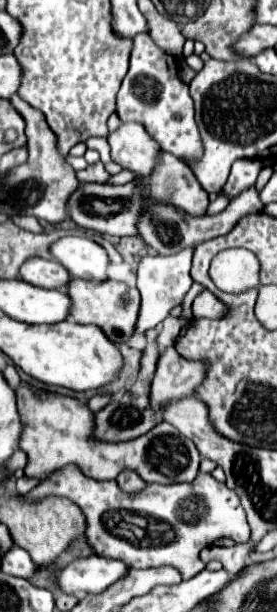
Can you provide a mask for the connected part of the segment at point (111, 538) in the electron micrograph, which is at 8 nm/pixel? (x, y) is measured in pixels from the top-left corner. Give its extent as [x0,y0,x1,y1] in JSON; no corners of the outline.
[21,467,249,579]

